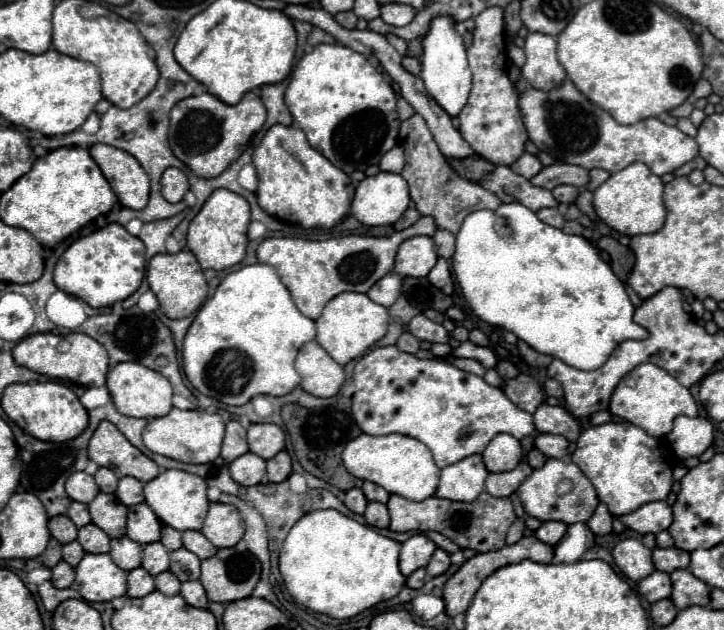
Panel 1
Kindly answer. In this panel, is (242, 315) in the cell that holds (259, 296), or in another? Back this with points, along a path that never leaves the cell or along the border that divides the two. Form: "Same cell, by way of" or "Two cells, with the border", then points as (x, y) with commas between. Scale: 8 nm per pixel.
Same cell, by way of (250, 306)

